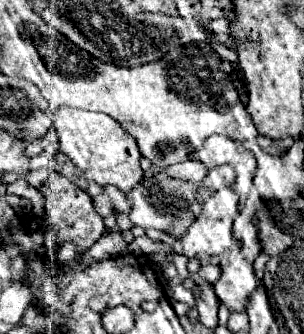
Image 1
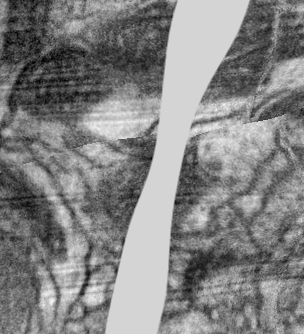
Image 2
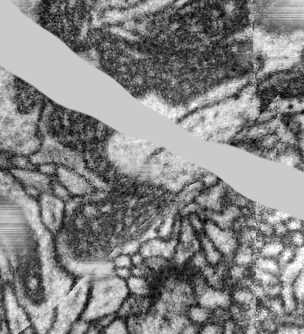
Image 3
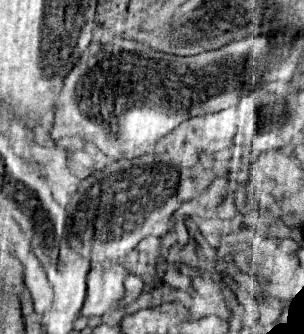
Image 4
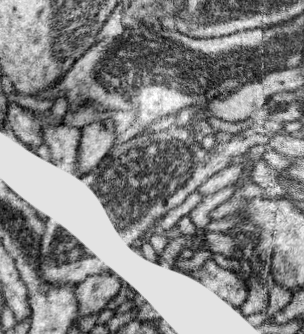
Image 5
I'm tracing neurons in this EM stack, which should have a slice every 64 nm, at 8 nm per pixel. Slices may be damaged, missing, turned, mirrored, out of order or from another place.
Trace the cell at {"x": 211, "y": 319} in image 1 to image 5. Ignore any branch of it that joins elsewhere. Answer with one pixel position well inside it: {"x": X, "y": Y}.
{"x": 97, "y": 290}

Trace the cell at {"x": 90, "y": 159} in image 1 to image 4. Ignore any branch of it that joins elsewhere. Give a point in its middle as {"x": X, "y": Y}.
{"x": 194, "y": 138}

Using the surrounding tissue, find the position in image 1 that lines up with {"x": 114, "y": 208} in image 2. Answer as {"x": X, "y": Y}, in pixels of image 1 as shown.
{"x": 188, "y": 218}

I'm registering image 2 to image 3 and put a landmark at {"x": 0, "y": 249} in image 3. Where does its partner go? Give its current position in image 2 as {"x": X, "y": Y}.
{"x": 21, "y": 217}

